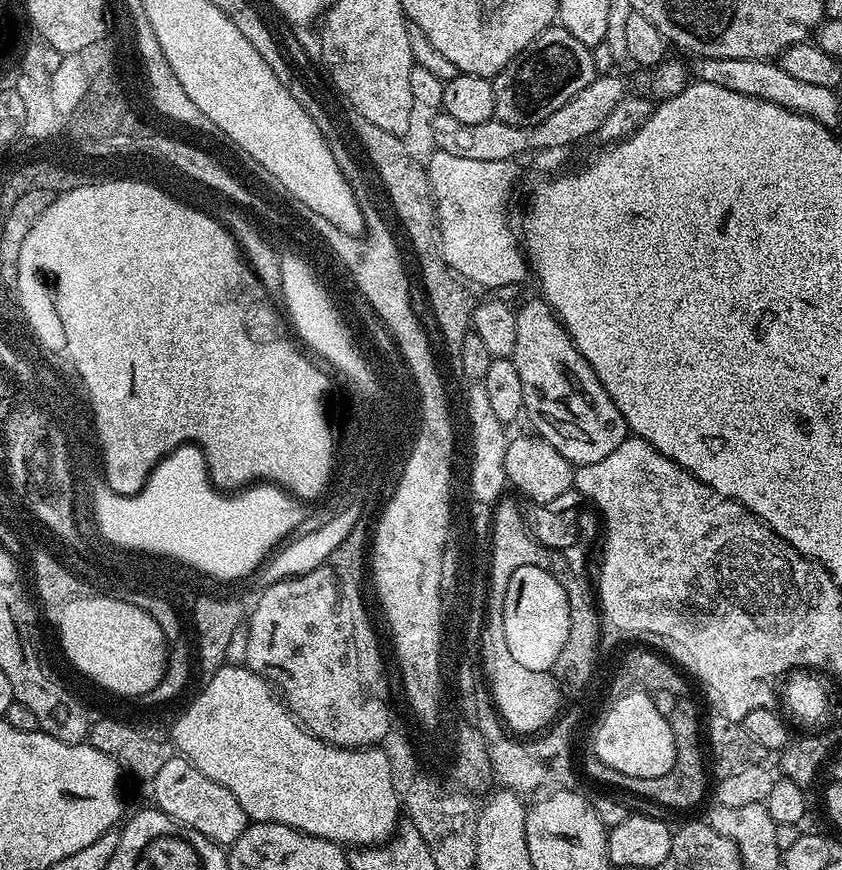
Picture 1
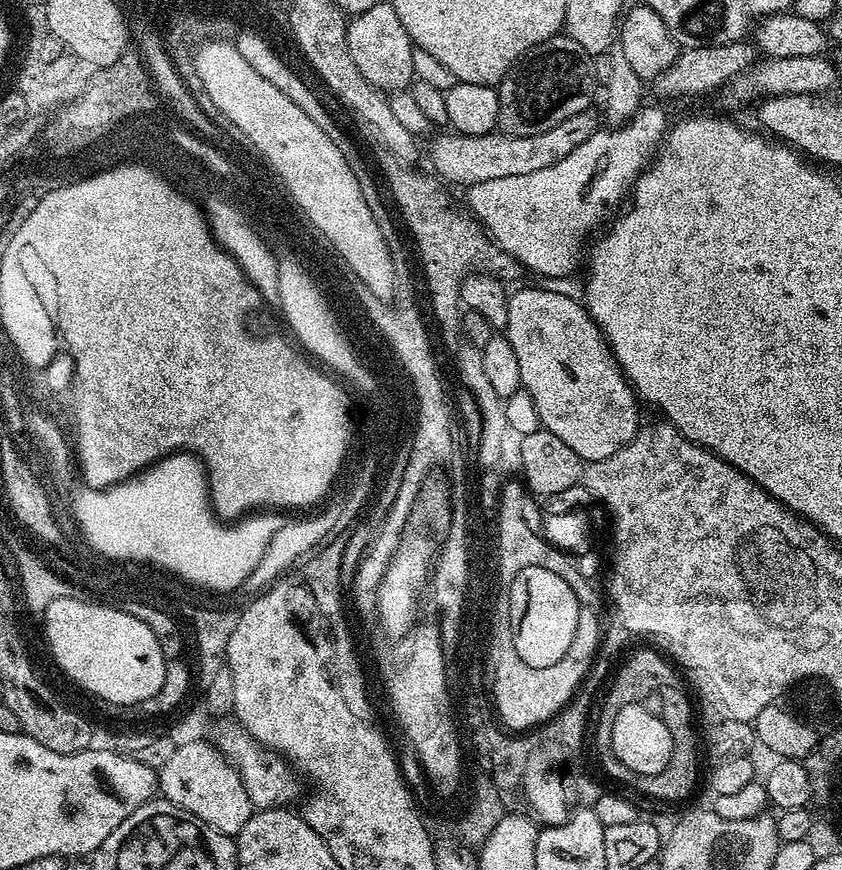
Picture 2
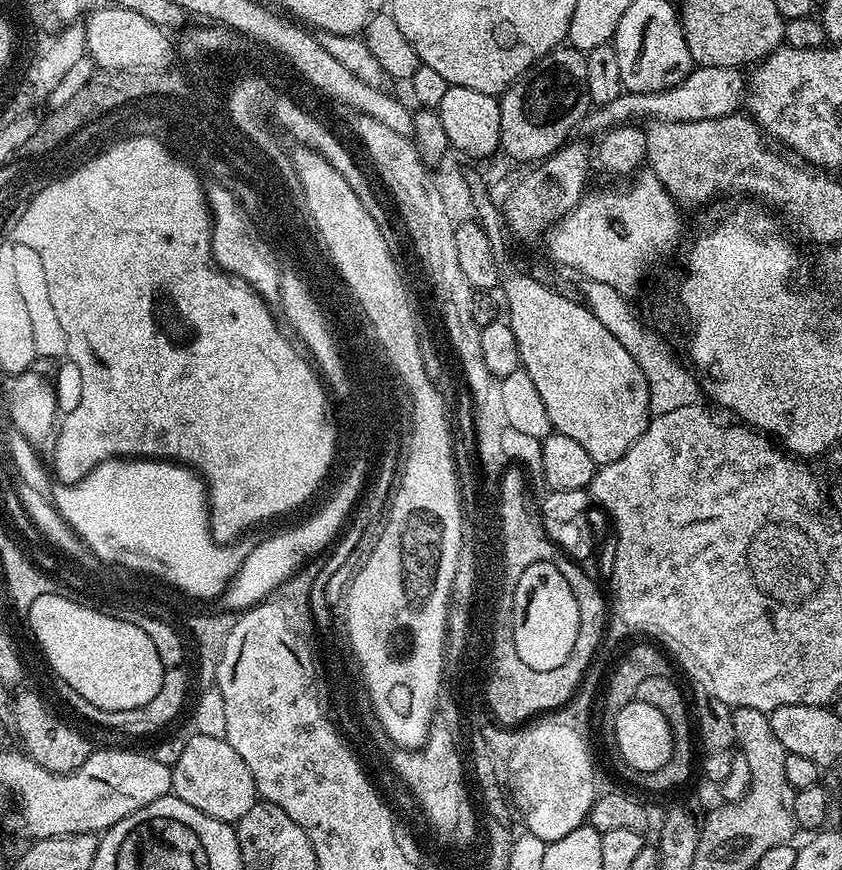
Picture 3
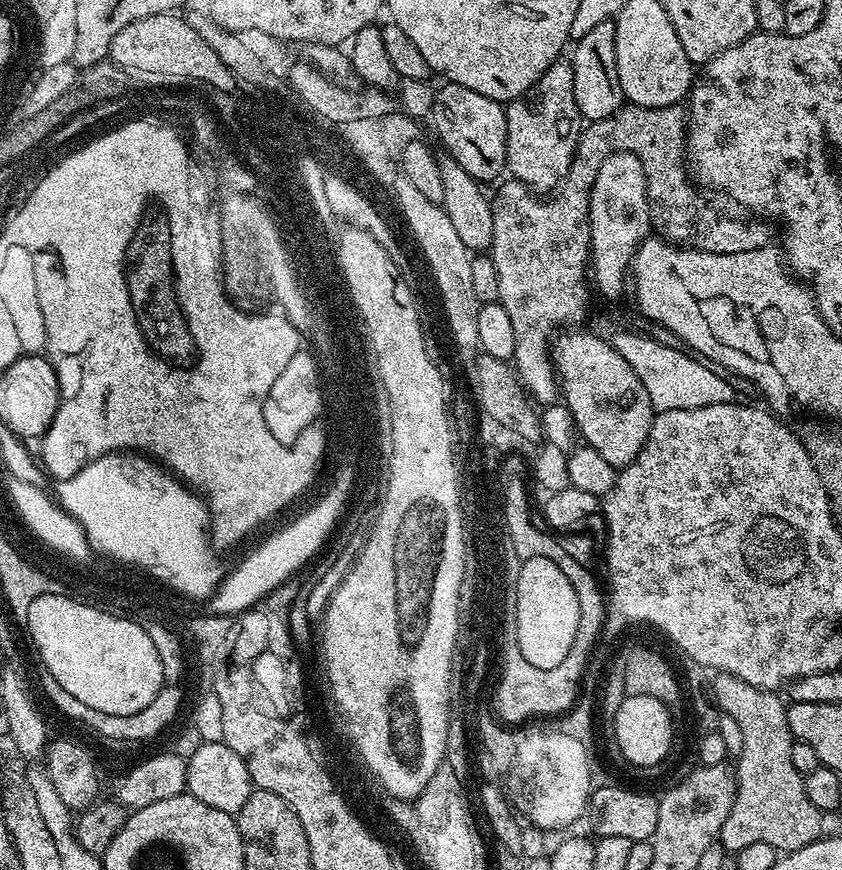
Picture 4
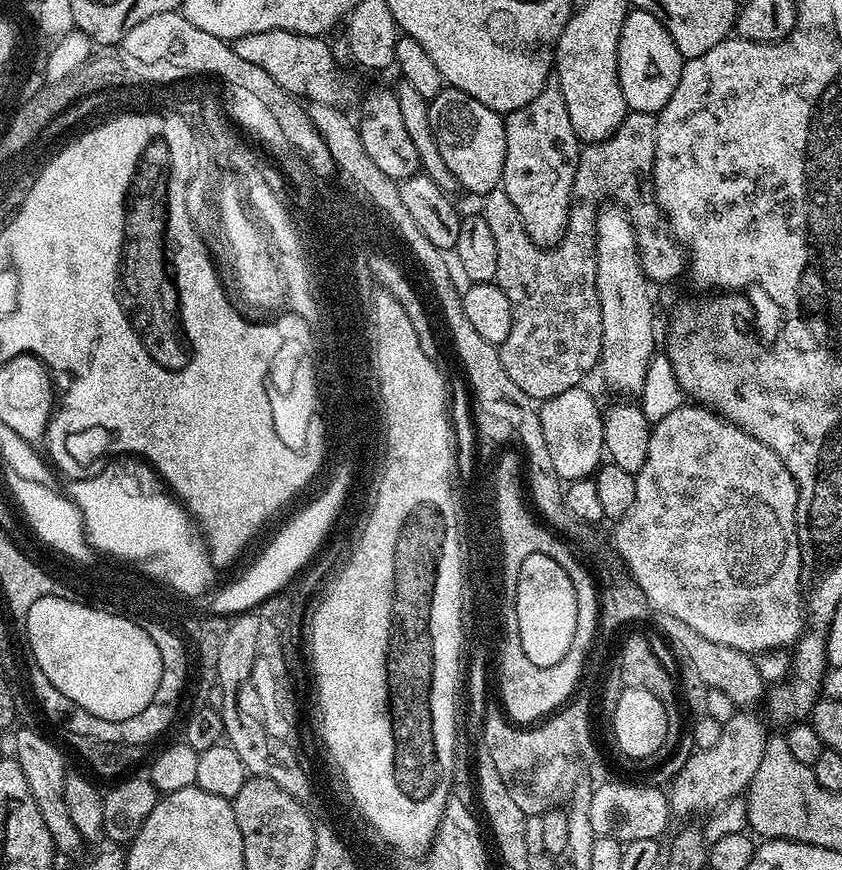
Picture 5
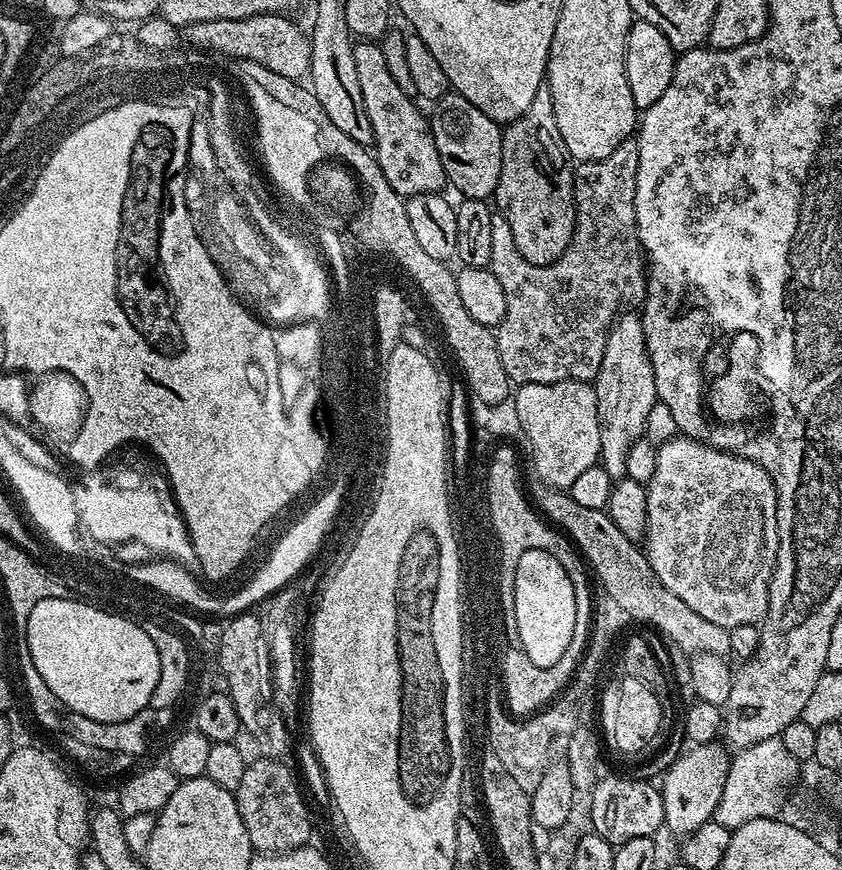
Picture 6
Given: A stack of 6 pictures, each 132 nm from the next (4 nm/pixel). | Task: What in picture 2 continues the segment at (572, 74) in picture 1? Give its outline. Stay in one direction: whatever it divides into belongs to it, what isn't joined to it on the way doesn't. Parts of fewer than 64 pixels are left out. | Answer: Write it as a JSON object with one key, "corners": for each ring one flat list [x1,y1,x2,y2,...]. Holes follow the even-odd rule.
{"corners":[[567,38,542,42,511,68,498,85,499,131,508,136,542,134,542,130,550,130,566,122,570,114,591,109,596,87,598,81,593,57,578,46,578,42]]}

